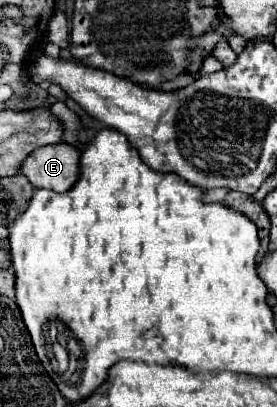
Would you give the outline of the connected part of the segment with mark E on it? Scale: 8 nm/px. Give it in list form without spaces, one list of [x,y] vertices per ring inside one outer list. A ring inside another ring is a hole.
[[[67,142],[41,146],[21,162],[19,172],[25,174],[35,188],[65,192],[77,182],[79,156],[81,152]]]

